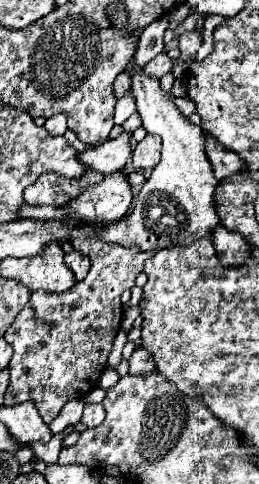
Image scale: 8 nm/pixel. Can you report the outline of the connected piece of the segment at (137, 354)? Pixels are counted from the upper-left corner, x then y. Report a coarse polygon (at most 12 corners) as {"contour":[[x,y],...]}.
{"contour":[[138,346],[130,356],[130,374],[156,368],[148,350]]}

